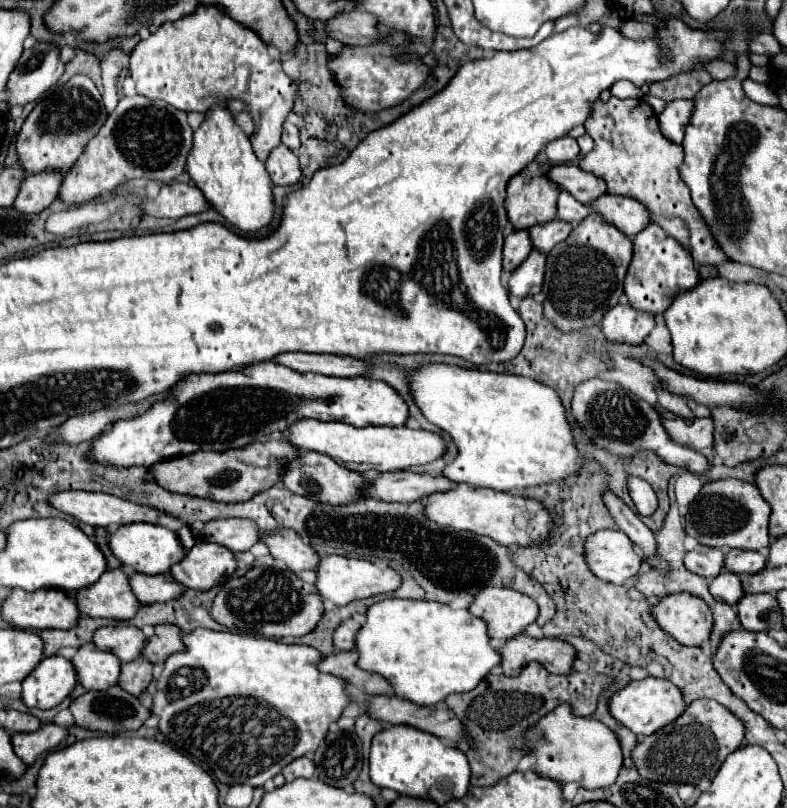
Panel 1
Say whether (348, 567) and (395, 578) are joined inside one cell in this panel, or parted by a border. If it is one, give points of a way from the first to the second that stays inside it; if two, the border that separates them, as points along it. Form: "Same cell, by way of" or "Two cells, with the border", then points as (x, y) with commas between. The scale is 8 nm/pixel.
Same cell, by way of (369, 581)

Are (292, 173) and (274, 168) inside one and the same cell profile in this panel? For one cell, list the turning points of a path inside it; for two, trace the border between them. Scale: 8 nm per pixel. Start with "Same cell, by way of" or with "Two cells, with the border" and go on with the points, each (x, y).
Same cell, by way of (282, 181), (277, 177), (278, 169)

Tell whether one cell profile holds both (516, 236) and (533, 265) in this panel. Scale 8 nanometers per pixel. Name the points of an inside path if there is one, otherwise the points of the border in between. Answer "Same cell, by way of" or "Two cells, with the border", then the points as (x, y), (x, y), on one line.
Two cells, with the border (508, 276), (527, 259), (533, 250)

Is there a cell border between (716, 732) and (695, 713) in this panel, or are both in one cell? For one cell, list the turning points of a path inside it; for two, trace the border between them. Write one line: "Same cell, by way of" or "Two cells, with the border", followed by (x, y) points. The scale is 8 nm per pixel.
Same cell, by way of (718, 726)

